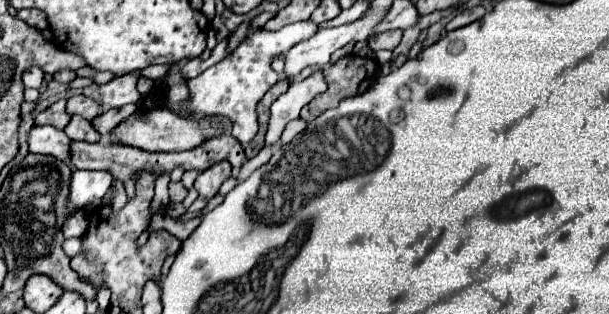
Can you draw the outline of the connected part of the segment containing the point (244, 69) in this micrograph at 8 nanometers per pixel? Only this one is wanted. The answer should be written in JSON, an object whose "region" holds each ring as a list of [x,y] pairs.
{"region":[[[312,20],[306,22],[296,22],[290,26],[284,26],[282,30],[276,32],[266,32],[266,30],[254,30],[246,42],[242,42],[232,54],[228,54],[224,60],[202,72],[200,76],[188,80],[190,88],[190,102],[188,110],[196,116],[224,116],[230,118],[234,126],[234,138],[242,146],[248,146],[248,142],[256,136],[258,132],[258,114],[256,114],[256,104],[262,100],[262,96],[270,90],[280,80],[280,74],[276,74],[270,64],[276,54],[286,54],[296,42],[308,40],[314,32],[318,31],[318,25]]]}

